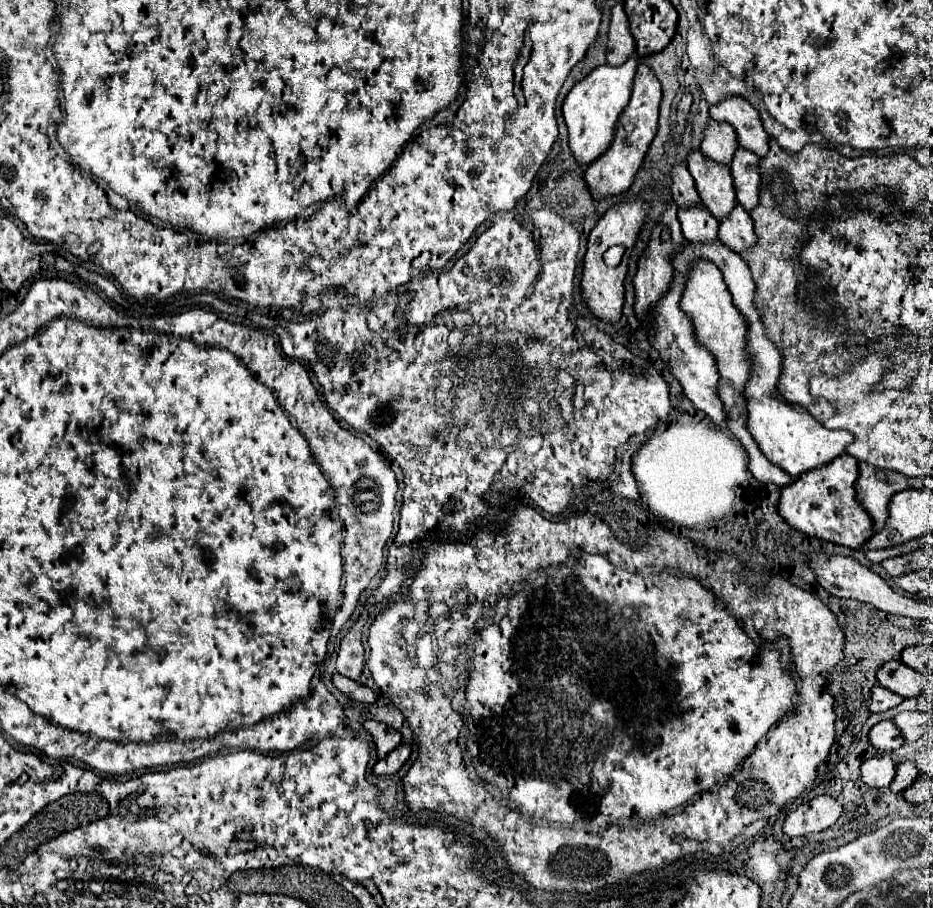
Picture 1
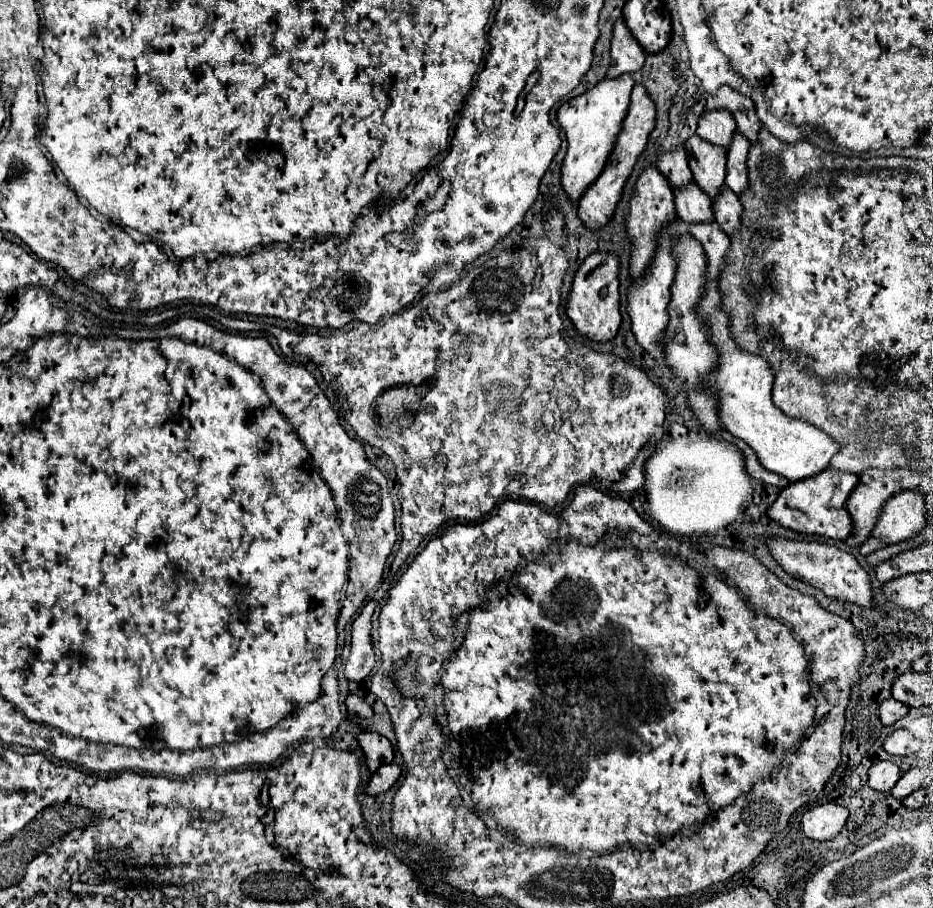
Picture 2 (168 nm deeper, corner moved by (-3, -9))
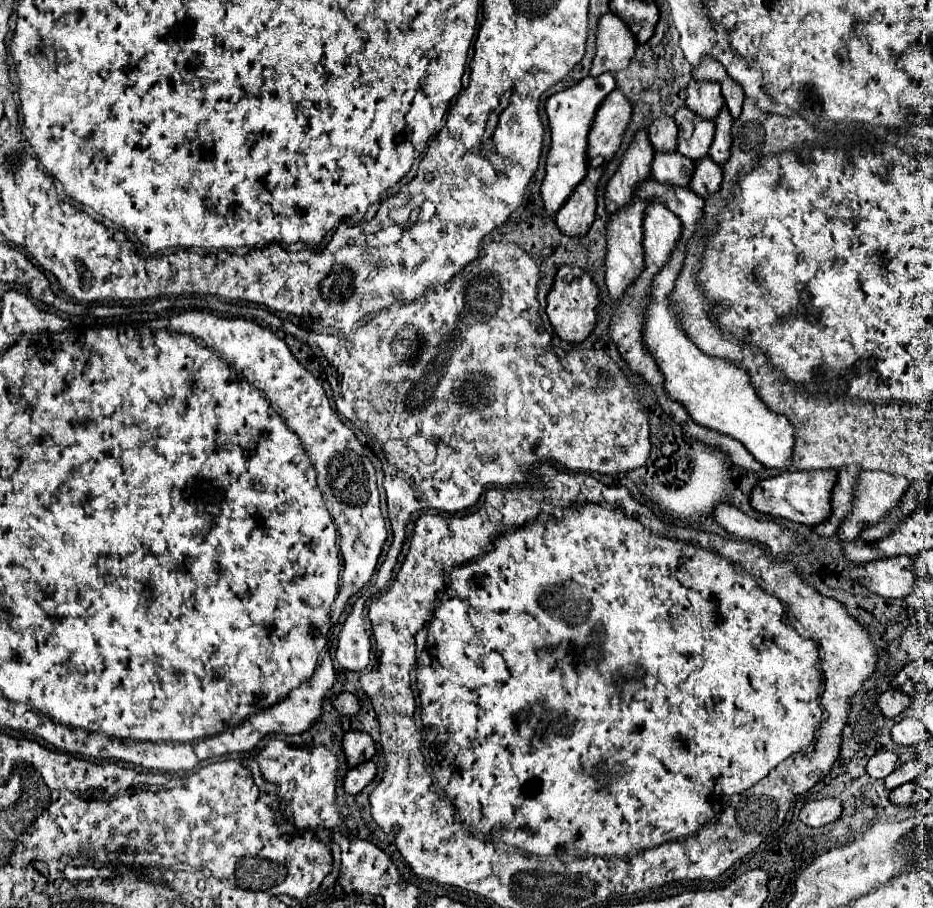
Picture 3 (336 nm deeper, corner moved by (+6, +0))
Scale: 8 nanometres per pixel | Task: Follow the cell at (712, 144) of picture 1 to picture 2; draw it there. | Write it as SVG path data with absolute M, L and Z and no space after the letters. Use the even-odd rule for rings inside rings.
M707 109L699 119L697 135L709 143L715 143L727 149L731 145L731 137L735 129L737 129L737 123L727 109L715 109L715 111Z

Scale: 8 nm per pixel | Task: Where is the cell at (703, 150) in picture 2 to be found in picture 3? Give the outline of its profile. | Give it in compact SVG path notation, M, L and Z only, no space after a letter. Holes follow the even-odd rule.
M686 106L680 108L674 118L692 118L692 124L694 124L694 130L692 130L690 136L686 136L686 132L680 128L680 132L678 132L678 152L682 156L694 160L694 162L706 158L710 144L714 140L714 130L716 130L714 122L692 114Z

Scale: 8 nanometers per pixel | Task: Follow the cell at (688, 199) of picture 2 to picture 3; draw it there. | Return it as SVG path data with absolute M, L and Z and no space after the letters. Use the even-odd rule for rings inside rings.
M656 152L654 162L652 162L654 180L662 184L670 184L670 186L688 188L692 174L694 174L694 162L688 160L686 156L678 152L672 152L672 154Z

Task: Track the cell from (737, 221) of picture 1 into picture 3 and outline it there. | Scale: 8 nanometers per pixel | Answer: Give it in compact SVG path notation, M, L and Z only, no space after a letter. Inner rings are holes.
M710 156L698 160L692 182L690 182L690 188L700 198L706 200L720 190L720 184L722 184L722 168Z

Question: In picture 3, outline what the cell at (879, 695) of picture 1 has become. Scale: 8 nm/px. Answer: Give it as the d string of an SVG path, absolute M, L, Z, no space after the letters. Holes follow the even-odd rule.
M886 690L880 698L878 698L878 708L886 718L894 718L896 714L900 714L906 706L910 704L910 698L898 690Z

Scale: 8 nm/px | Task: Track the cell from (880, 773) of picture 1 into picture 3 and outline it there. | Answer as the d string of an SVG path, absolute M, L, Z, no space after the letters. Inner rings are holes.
M878 752L868 760L866 772L874 780L882 780L896 768L896 760L898 760L898 756L894 752Z

